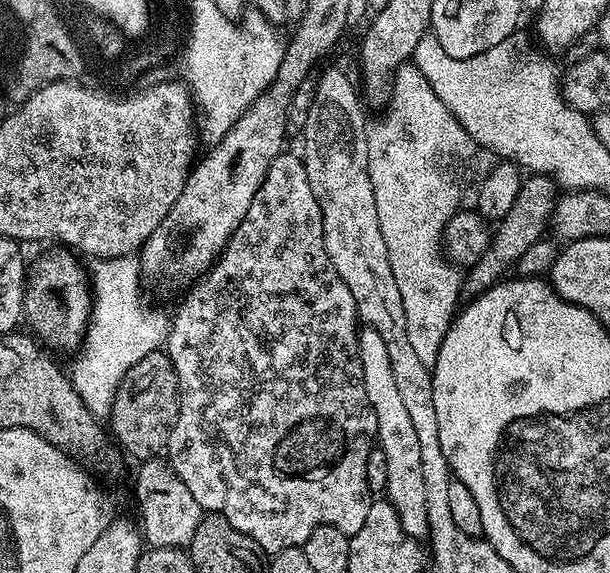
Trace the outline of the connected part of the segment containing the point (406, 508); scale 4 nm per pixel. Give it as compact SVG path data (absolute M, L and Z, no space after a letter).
M365 328L357 335L359 344L359 360L363 364L363 388L367 392L367 400L375 412L377 421L376 445L387 456L387 484L384 493L387 500L401 517L401 527L407 536L414 540L425 540L429 537L429 520L427 516L427 495L423 492L423 472L419 461L419 440L415 427L411 425L411 416L407 413L403 400L399 396L399 387L395 385L395 375L391 372L391 359L387 357L387 348L379 337L379 332Z

